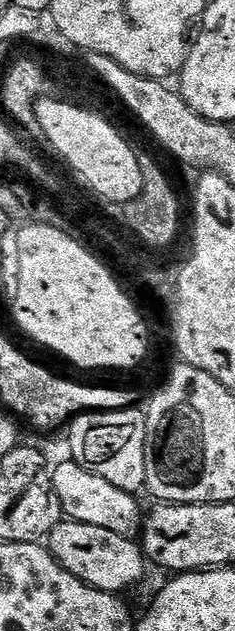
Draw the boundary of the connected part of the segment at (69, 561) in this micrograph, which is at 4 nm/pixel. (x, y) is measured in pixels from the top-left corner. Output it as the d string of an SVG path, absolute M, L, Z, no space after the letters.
M62 521L48 536L46 546L65 569L74 573L74 577L99 591L124 593L144 575L143 546L135 538L102 529L102 525Z

